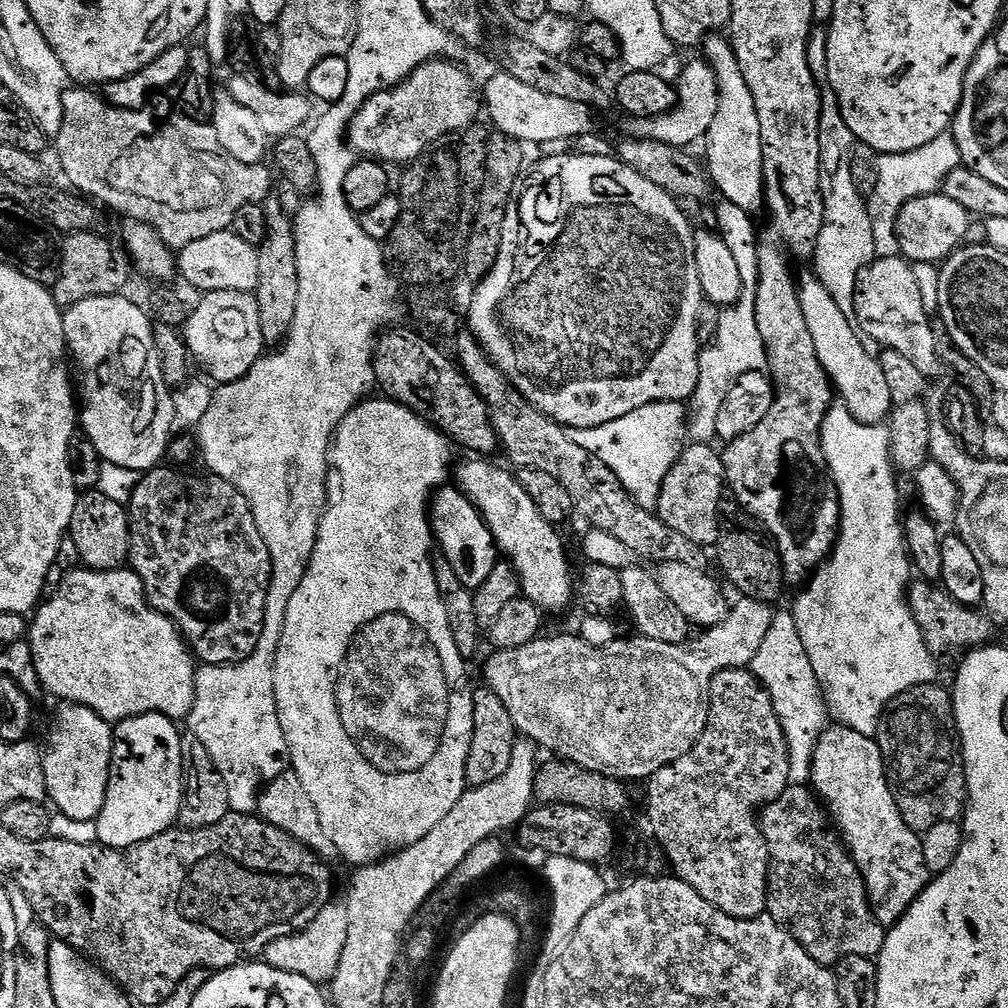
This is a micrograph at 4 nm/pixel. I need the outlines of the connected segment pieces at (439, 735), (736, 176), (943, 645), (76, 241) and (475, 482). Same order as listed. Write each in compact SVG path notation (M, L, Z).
M379 398L380 400L372 399L365 399L354 410L350 410L350 414L346 414L344 421L336 428L332 450L328 453L328 466L330 469L328 473L328 507L325 508L323 516L320 517L318 538L316 539L314 554L310 558L306 574L302 578L298 590L294 590L294 598L290 598L290 606L286 606L286 622L282 626L282 638L278 642L278 654L274 658L274 698L276 699L276 709L278 710L278 722L282 722L282 734L286 734L286 746L288 747L291 771L296 772L298 778L302 778L302 786L306 790L306 794L310 794L314 807L318 809L318 818L322 821L322 830L326 830L330 842L334 842L337 853L341 857L344 855L352 863L352 866L374 864L386 856L414 846L414 842L426 838L426 834L430 834L430 830L434 830L434 826L438 826L438 822L442 822L442 818L446 818L446 814L450 814L450 810L454 810L454 806L463 798L466 791L464 775L466 774L466 762L470 754L470 742L474 734L473 689L471 687L468 688L468 672L464 669L467 668L466 661L462 658L462 654L458 654L458 646L454 646L454 634L450 634L450 622L446 618L446 606L444 605L444 599L440 596L438 582L434 578L434 566L432 565L434 537L430 523L430 501L437 488L445 487L447 480L444 479L447 476L449 479L450 468L448 472L448 463L452 460L454 448L444 433L432 427L431 424L427 424L421 416L414 414L406 406L402 406L396 403L395 400L387 398Z
M713 34L702 45L703 59L714 70L718 82L718 108L710 125L702 148L708 151L706 171L711 183L723 199L742 206L750 214L765 207L764 202L764 155L762 154L762 126L758 126L758 106L754 106L754 94L746 86L746 74L738 66L736 51L723 35Z
M918 578L909 585L907 594L908 604L911 606L911 612L918 622L919 629L922 630L923 640L936 661L944 662L948 654L954 652L962 654L973 648L983 647L991 641L989 639L994 634L995 626L993 619L986 614L981 616L979 609L968 608L958 603L943 587Z
M73 232L65 235L60 250L60 277L50 288L57 306L67 310L78 302L86 302L90 298L120 296L128 284L130 260L119 247L117 248L104 237L104 234Z
M468 458L468 461L465 462L464 465L461 466L460 469L455 469L454 472L454 484L455 487L459 488L461 492L464 493L465 496L468 497L469 502L471 502L475 508L482 514L482 518L486 522L486 526L490 530L490 534L494 538L494 542L496 543L496 547L498 549L499 555L503 557L507 563L510 563L514 566L514 570L518 574L518 578L520 579L520 591L524 597L524 599L529 600L530 602L534 602L537 604L541 610L545 613L551 614L551 612L560 612L564 607L567 606L568 603L573 603L574 600L574 572L571 572L568 569L568 556L564 553L564 540L559 536L557 525L551 524L550 522L546 522L546 518L542 518L542 514L538 514L538 506L534 506L533 500L530 499L530 494L526 494L526 490L522 490L522 486L520 485L519 479L515 475L512 476L508 472L503 472L500 468L495 468L492 464L487 464L487 459L484 458Z

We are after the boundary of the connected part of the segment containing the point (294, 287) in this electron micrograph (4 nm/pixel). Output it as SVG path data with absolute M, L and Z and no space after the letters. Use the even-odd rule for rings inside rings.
M273 194L263 203L266 214L266 238L258 246L258 286L255 290L258 302L258 318L262 322L262 338L265 345L280 346L288 339L288 331L294 326L294 310L298 310L298 254L296 253L296 226L293 217L280 205L279 195Z

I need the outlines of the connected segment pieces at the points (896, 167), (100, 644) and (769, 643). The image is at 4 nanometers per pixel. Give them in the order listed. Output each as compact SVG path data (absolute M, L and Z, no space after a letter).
M951 131L943 132L934 142L926 142L926 146L918 146L918 150L910 150L902 154L883 154L878 162L878 186L874 186L872 195L866 203L870 214L870 226L874 229L874 250L877 257L898 256L898 234L896 223L898 214L906 202L914 202L914 198L935 196L950 170L961 167L958 142Z
M77 567L75 572L67 572L64 580L51 593L52 597L45 599L35 609L30 620L30 627L26 637L32 647L34 666L38 672L38 678L45 693L57 696L57 701L69 704L85 704L90 710L94 710L100 717L109 722L128 720L131 716L141 716L157 712L171 720L183 721L194 706L194 694L196 693L196 674L198 671L197 661L192 655L192 649L188 647L185 639L180 634L179 628L169 616L163 616L156 608L148 603L144 596L144 587L138 578L138 574L127 567L115 568L112 572L93 572L90 568Z
M777 611L773 615L770 630L766 630L762 646L758 646L758 654L752 660L750 671L760 679L760 684L770 694L778 722L784 731L790 762L788 779L796 786L807 785L812 778L814 750L818 746L820 735L829 727L830 713L824 703L824 692L820 689L818 674L814 674L814 666L810 666L806 646L802 646L802 638L791 611Z

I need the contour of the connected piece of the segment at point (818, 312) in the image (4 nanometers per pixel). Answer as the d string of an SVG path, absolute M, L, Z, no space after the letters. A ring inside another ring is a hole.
M811 271L799 273L798 287L802 318L806 318L806 330L810 330L810 338L814 338L818 362L822 362L822 370L826 370L839 399L840 396L844 399L841 400L843 407L848 408L858 422L884 424L894 407L894 394L886 382L886 374L882 374L879 359L866 352L857 325L838 310L838 302L830 298L830 290L822 286L816 275Z

